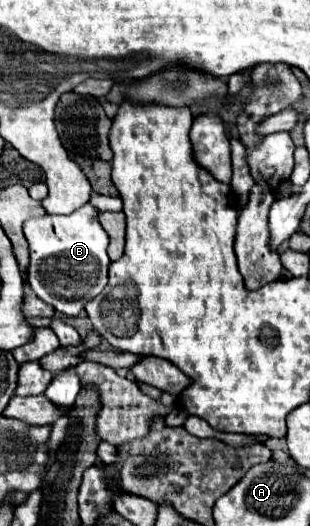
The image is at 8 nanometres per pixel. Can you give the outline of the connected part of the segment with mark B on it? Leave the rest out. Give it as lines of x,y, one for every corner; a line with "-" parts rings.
86,202
82,208
78,208
68,216
42,216
26,220
24,224
24,236
28,238
30,244
28,282
38,298
42,298
46,304
54,306
58,312
66,316
78,316
84,310
86,302
96,298
108,282
108,266
110,266
110,258
106,252
108,234
106,230
102,230
102,224
98,222
98,212
100,210
96,206

